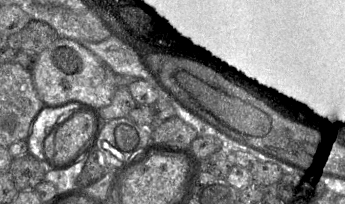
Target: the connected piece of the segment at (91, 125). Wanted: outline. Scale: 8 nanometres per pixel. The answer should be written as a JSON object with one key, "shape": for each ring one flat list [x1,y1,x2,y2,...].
{"shape":[[78,113,54,127,43,143,45,165,67,169,81,160,98,131,97,120,87,113]]}

